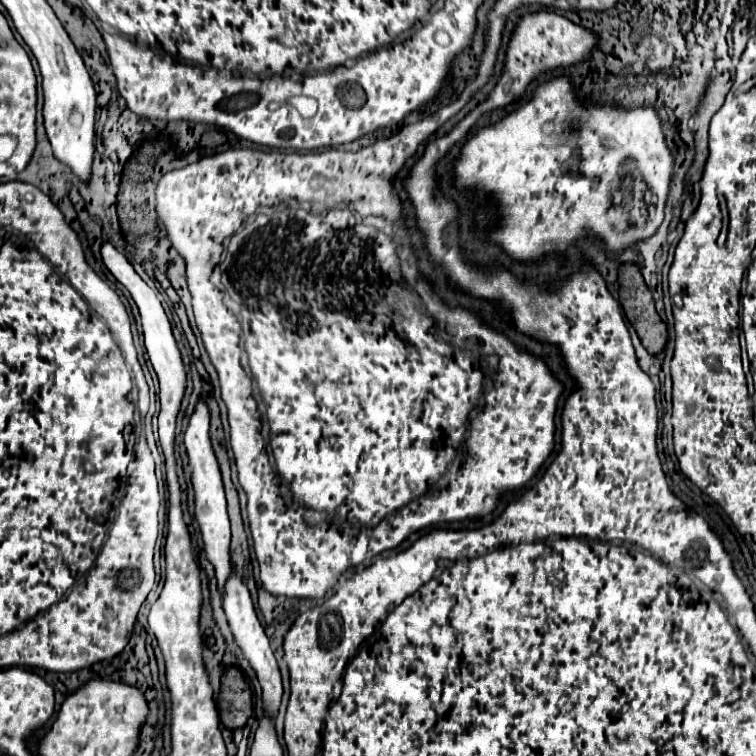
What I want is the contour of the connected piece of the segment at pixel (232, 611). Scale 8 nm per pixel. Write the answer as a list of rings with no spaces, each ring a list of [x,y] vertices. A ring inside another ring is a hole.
[[[232,569],[232,575],[228,577],[228,583],[224,587],[224,611],[226,611],[226,617],[228,617],[228,623],[230,623],[230,629],[240,645],[240,649],[244,651],[246,659],[252,663],[254,671],[256,671],[256,677],[262,685],[262,697],[264,697],[264,707],[266,711],[274,717],[278,713],[278,707],[280,707],[280,697],[282,697],[282,679],[280,679],[280,671],[278,671],[278,665],[276,665],[276,659],[274,659],[274,653],[270,649],[270,641],[256,617],[256,609],[254,609],[254,603],[252,603],[252,597],[250,597],[250,591],[248,587],[244,585],[242,577],[238,577]]]

